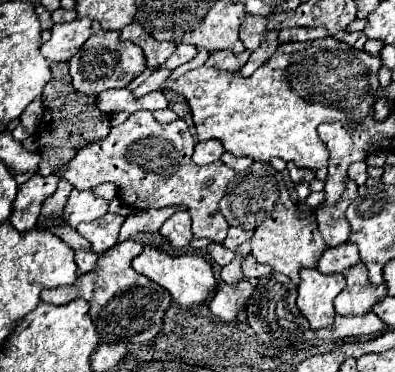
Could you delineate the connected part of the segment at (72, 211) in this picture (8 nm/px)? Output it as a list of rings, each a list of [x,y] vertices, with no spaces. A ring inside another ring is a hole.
[[[72,190],[64,208],[64,220],[76,228],[80,222],[94,222],[108,212],[108,200],[96,196],[92,190]]]

